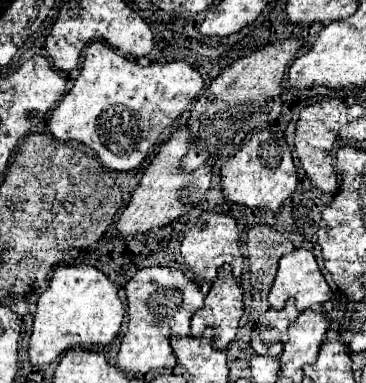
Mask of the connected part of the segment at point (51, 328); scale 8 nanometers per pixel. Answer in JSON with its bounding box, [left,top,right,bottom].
[28,264,124,366]

